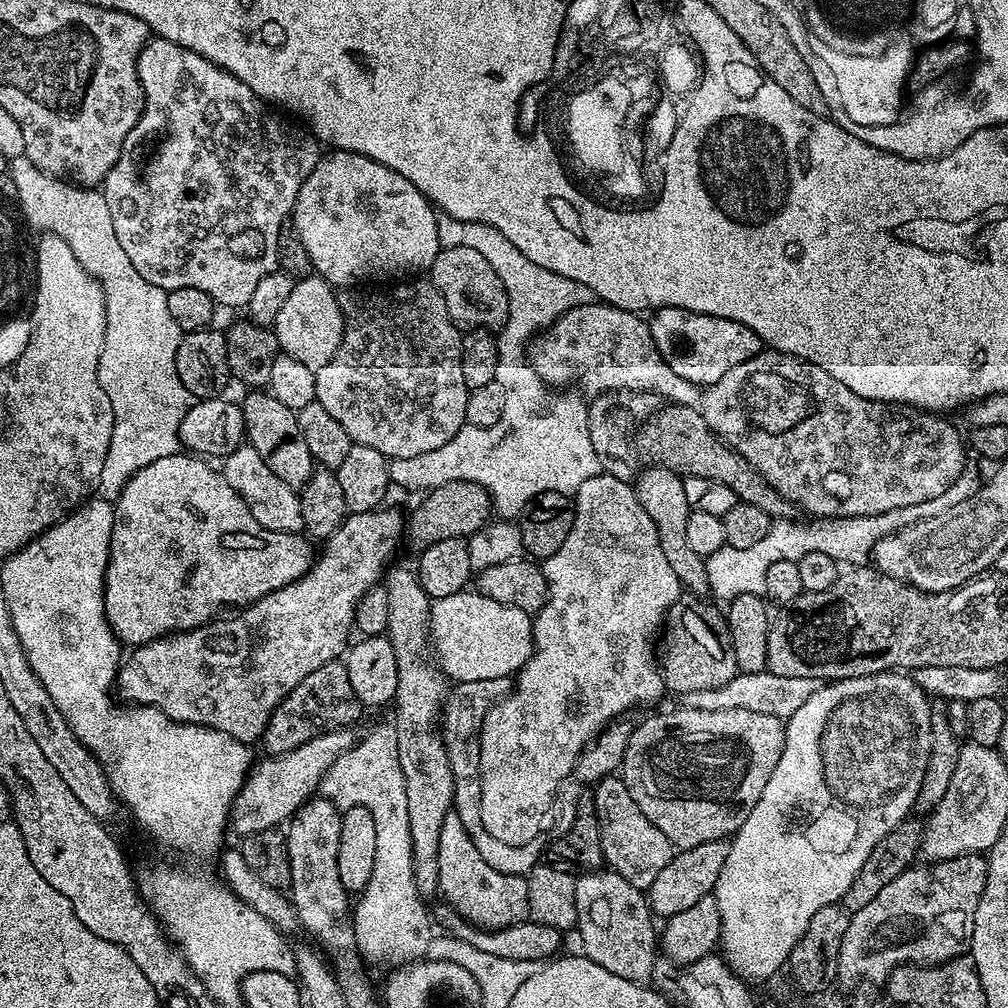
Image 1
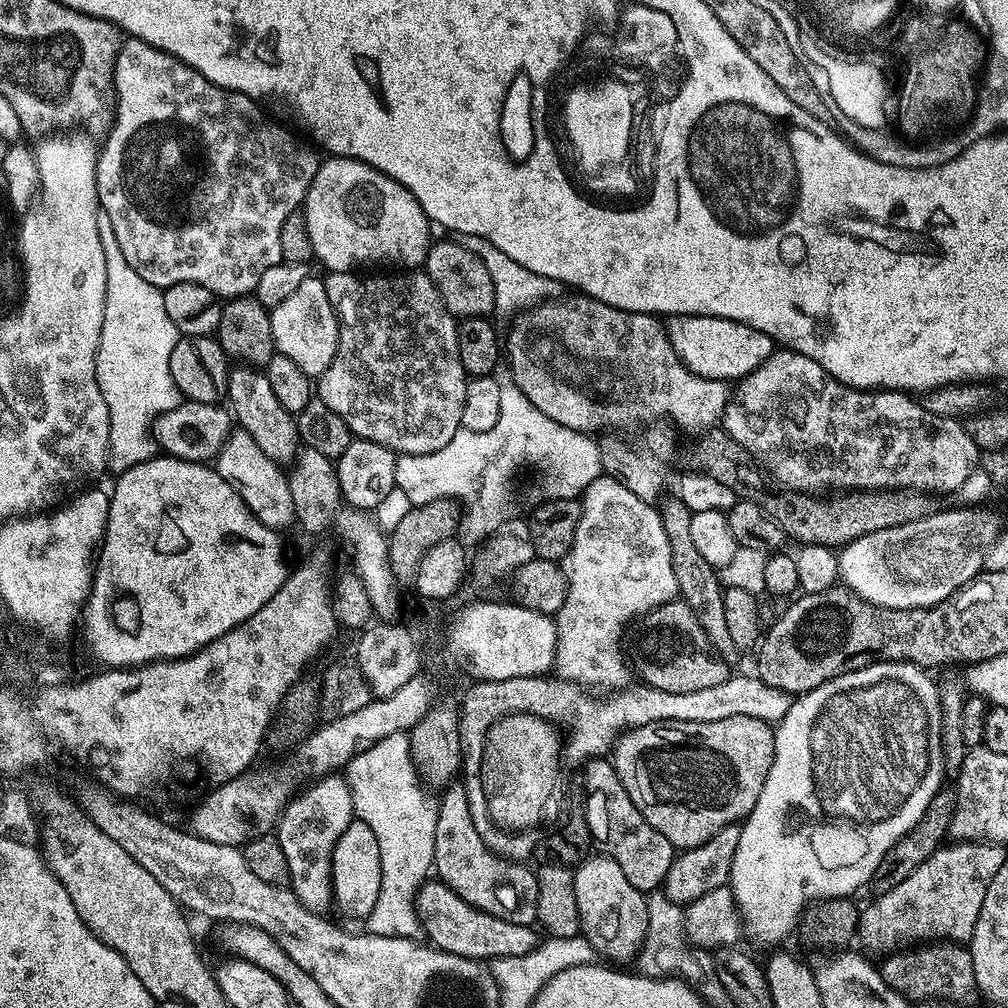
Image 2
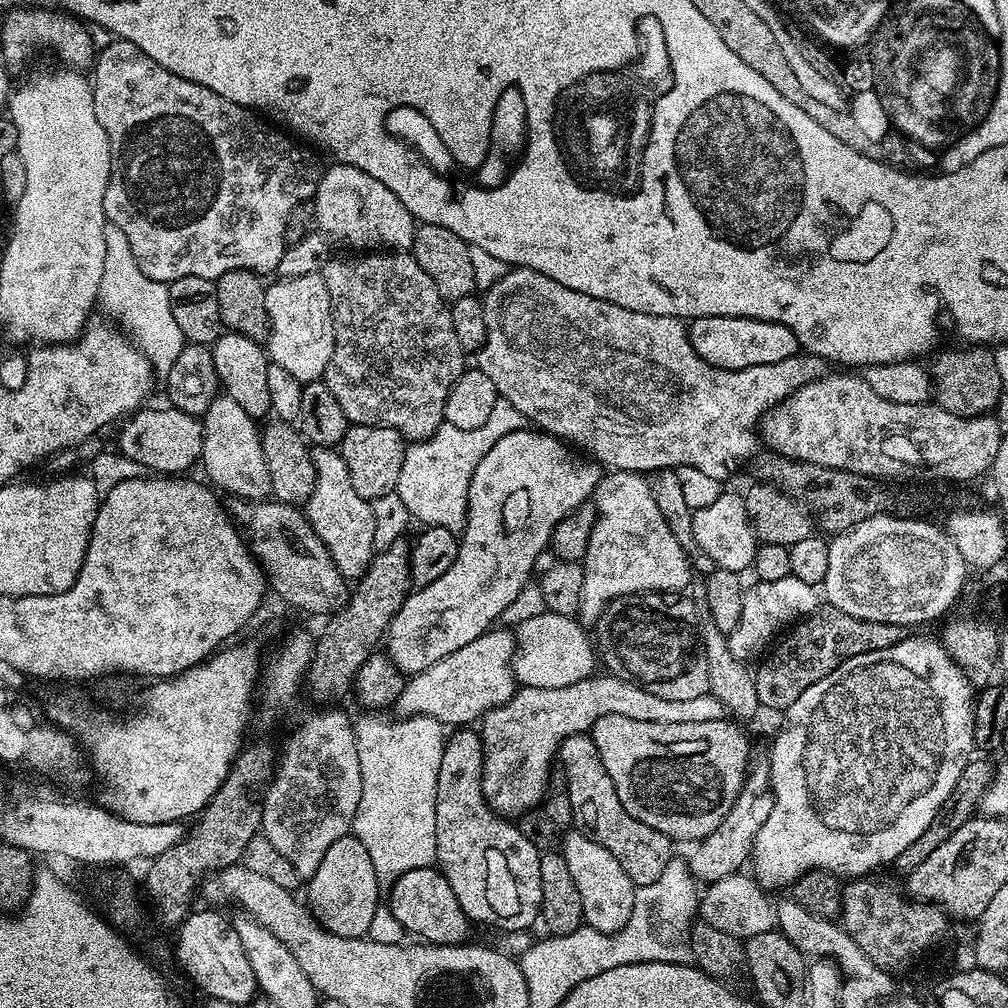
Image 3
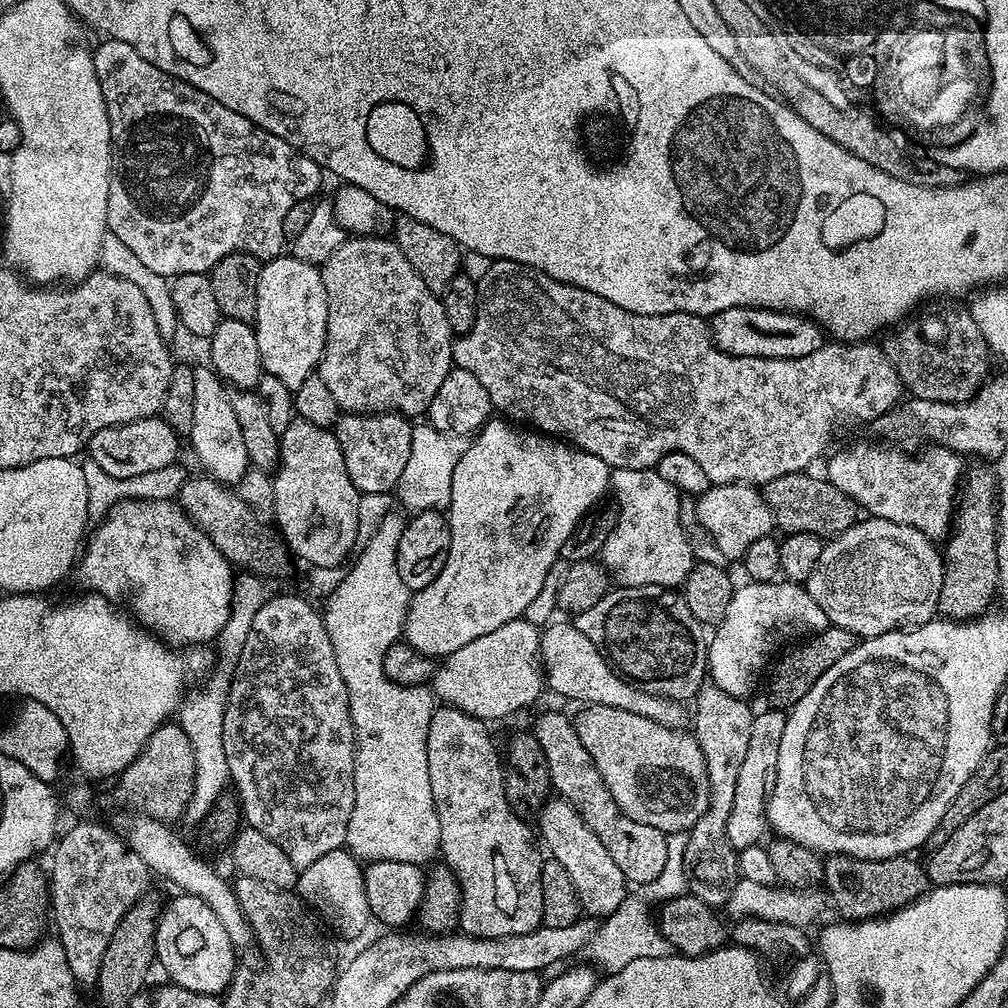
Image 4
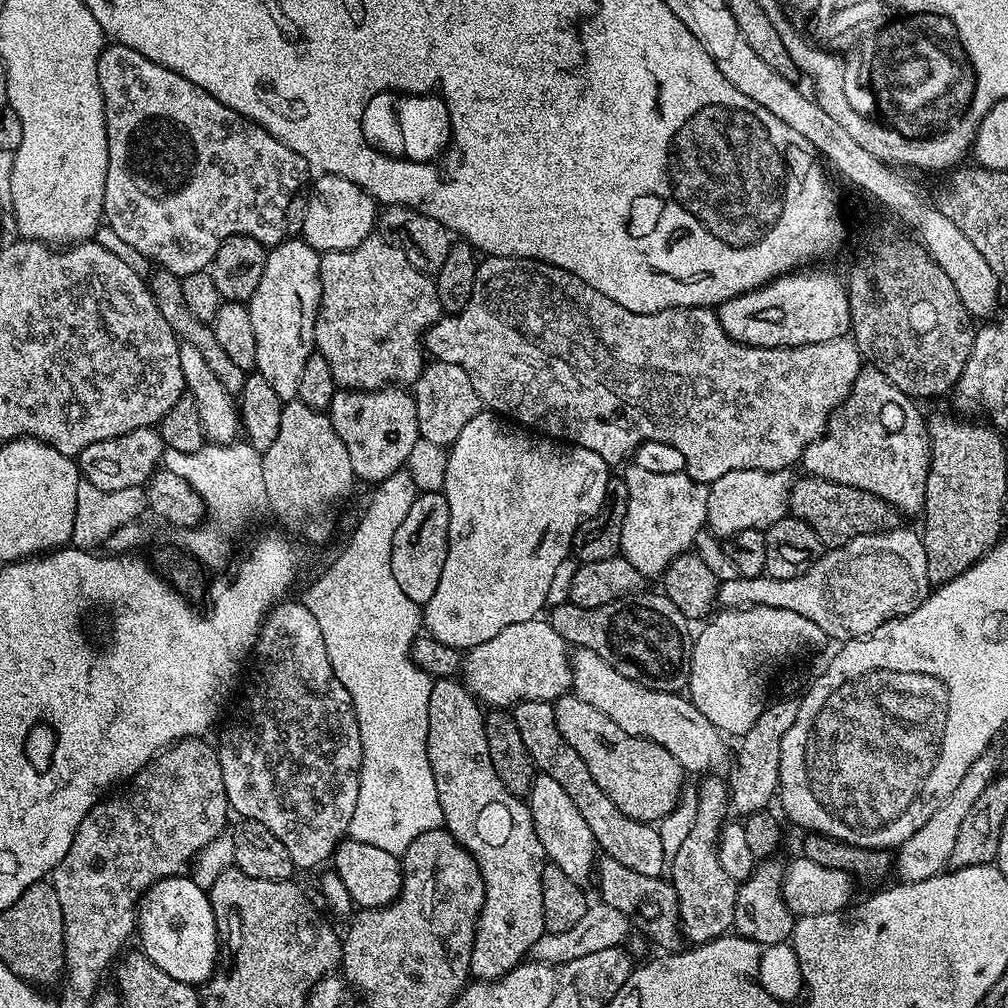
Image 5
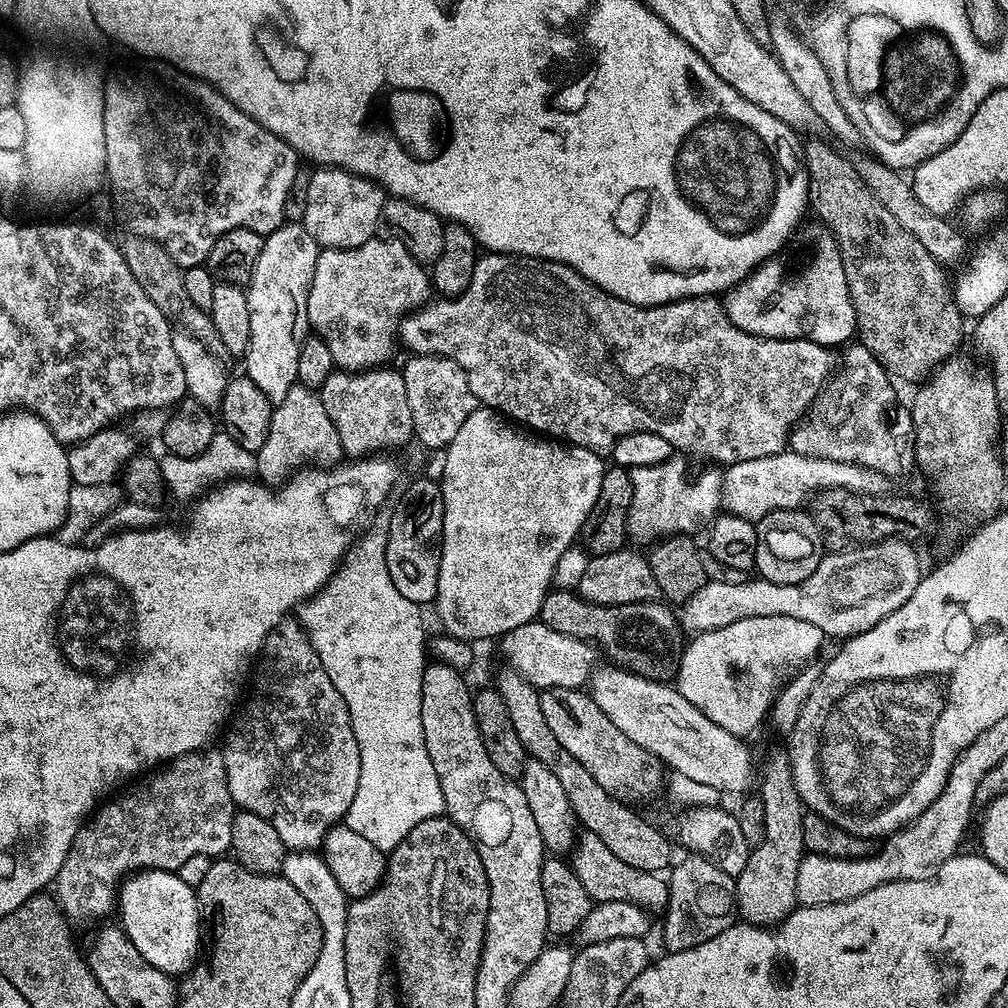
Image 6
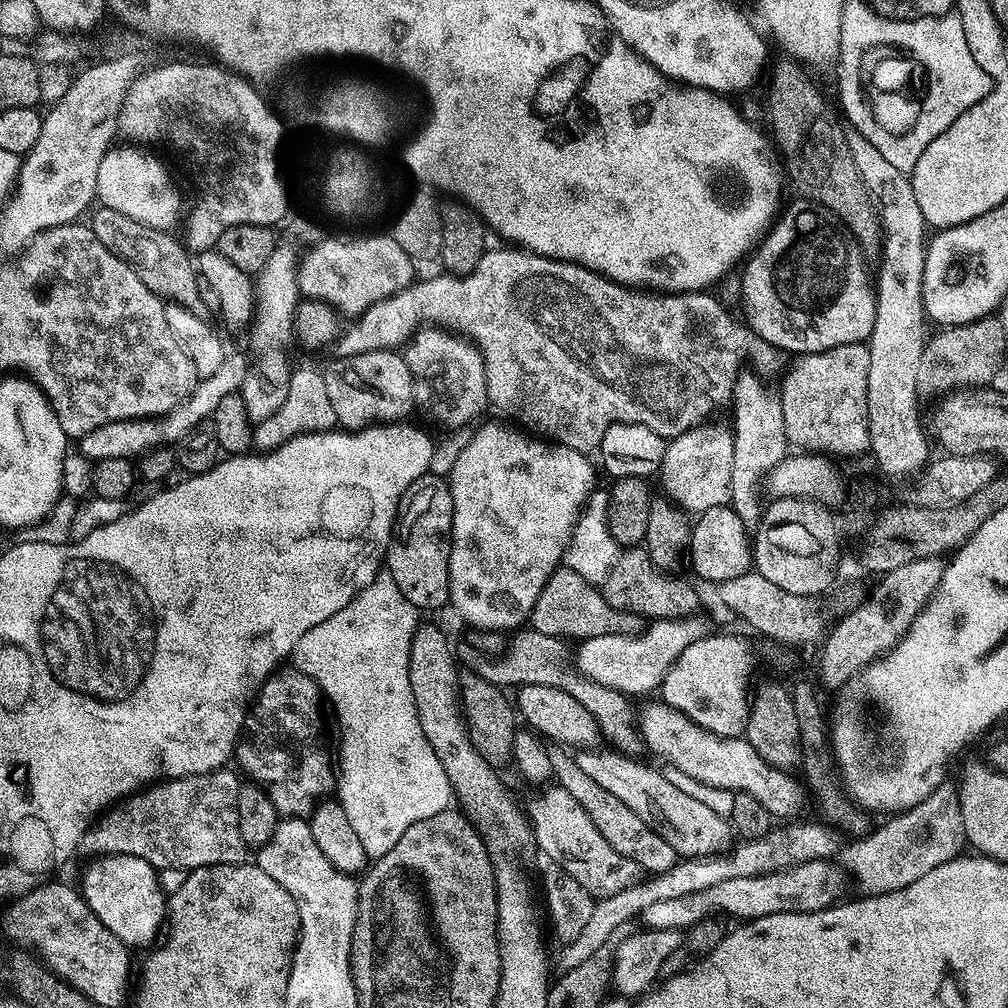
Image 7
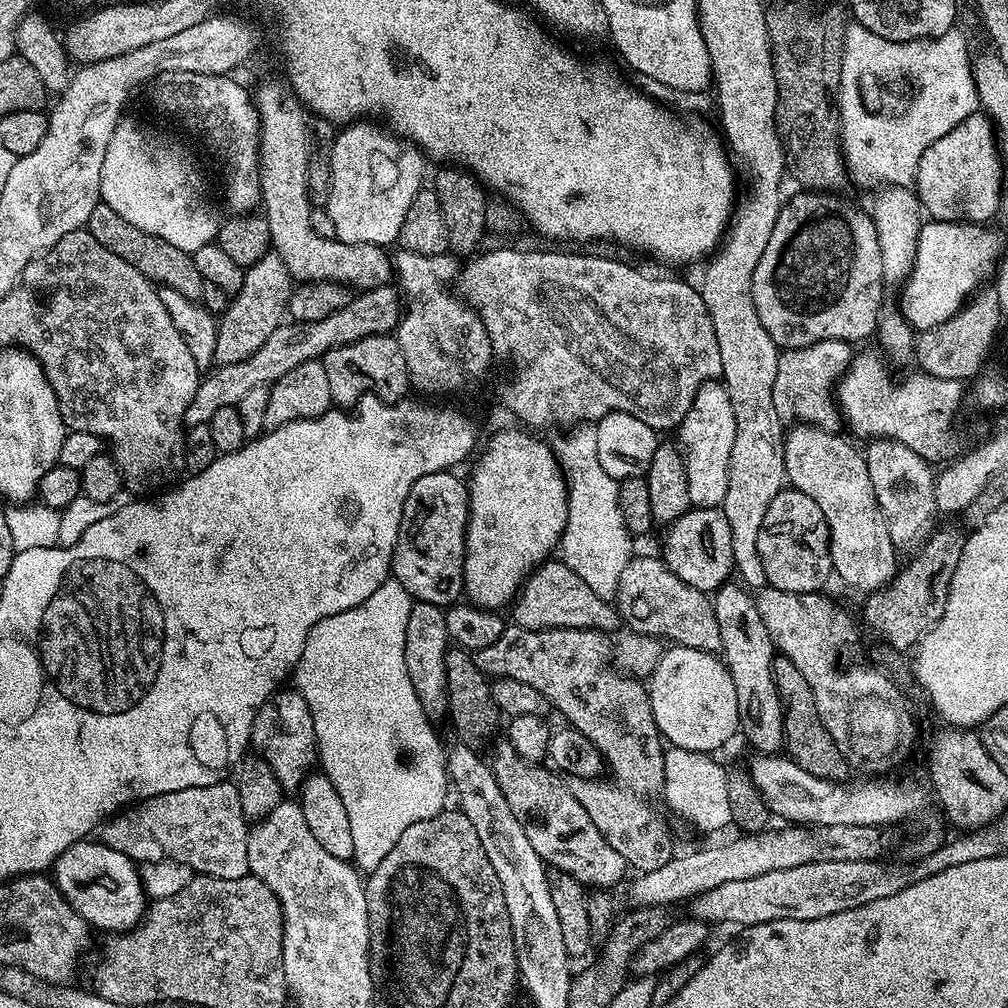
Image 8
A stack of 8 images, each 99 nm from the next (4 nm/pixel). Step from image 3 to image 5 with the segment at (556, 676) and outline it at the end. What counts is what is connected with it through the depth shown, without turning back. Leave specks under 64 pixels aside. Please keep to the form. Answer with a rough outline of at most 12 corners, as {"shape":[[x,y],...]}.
{"shape":[[576,648],[571,691],[685,773],[720,774],[725,737],[687,695]]}

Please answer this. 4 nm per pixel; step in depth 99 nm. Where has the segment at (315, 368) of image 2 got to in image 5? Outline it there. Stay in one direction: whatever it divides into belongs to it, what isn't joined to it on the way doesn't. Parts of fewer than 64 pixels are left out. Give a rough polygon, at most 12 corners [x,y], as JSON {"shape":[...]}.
{"shape":[[269,251],[247,301],[255,371],[285,402],[316,346],[320,257]]}

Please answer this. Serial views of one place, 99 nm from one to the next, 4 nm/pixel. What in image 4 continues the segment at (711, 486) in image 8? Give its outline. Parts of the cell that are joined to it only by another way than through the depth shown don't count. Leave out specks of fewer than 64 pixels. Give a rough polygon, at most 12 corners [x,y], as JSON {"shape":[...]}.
{"shape":[[611,469],[620,513],[599,559],[617,585],[683,585],[682,493]]}

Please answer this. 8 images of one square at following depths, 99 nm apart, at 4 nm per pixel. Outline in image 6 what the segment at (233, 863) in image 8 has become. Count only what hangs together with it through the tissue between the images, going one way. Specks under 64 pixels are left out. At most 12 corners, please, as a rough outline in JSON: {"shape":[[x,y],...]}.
{"shape":[[223,751],[181,756],[101,803],[54,881],[65,917],[122,878],[231,849]]}

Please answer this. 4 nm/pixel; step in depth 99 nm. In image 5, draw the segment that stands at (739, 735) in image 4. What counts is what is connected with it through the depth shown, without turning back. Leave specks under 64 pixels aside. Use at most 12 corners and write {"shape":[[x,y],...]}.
{"shape":[[698,787],[698,814],[670,858],[689,945],[725,935],[737,881],[716,843],[730,788]]}

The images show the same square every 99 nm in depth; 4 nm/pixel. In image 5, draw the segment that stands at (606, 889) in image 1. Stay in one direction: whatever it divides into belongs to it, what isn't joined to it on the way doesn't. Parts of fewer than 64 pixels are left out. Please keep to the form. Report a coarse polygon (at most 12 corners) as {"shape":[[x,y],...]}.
{"shape":[[538,774],[526,800],[545,857],[582,886],[598,849],[582,810]]}

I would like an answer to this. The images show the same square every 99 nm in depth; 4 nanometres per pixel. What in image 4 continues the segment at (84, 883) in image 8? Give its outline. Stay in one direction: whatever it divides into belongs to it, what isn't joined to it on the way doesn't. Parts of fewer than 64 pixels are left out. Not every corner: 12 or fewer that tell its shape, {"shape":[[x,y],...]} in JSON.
{"shape":[[202,898],[160,909],[156,960],[171,983],[220,996],[238,950]]}

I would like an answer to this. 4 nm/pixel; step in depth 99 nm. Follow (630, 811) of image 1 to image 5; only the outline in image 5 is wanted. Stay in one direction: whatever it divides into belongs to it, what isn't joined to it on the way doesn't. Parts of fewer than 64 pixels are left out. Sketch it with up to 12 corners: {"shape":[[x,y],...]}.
{"shape":[[552,704],[511,709],[530,758],[582,810],[597,849],[663,877],[659,827],[622,814],[574,746]]}

